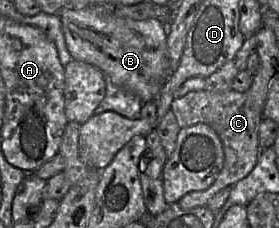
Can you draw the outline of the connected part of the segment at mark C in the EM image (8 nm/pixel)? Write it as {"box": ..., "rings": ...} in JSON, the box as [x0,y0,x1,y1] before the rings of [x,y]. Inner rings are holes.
{"box":[170,89,263,209],"rings":[[[204,89],[191,91],[182,97],[174,98],[170,110],[173,111],[181,128],[205,123],[214,129],[222,142],[224,163],[214,182],[204,190],[188,192],[178,201],[184,209],[206,206],[218,191],[235,185],[255,167],[262,151],[258,142],[258,134],[263,112],[255,107],[252,96],[248,92],[238,92],[234,89],[225,92],[210,92]]]}

